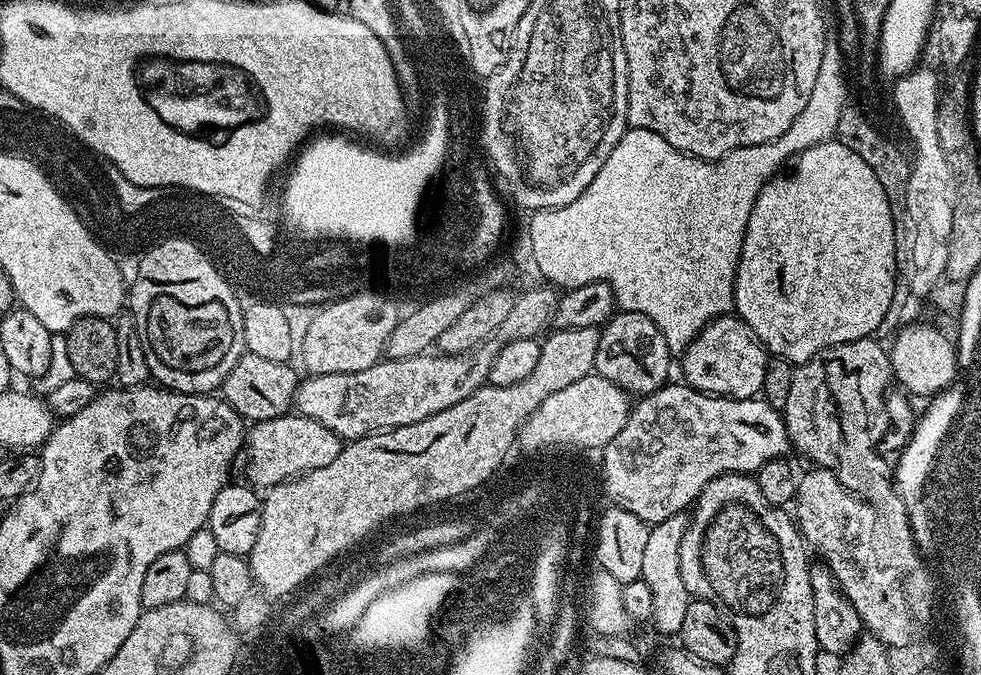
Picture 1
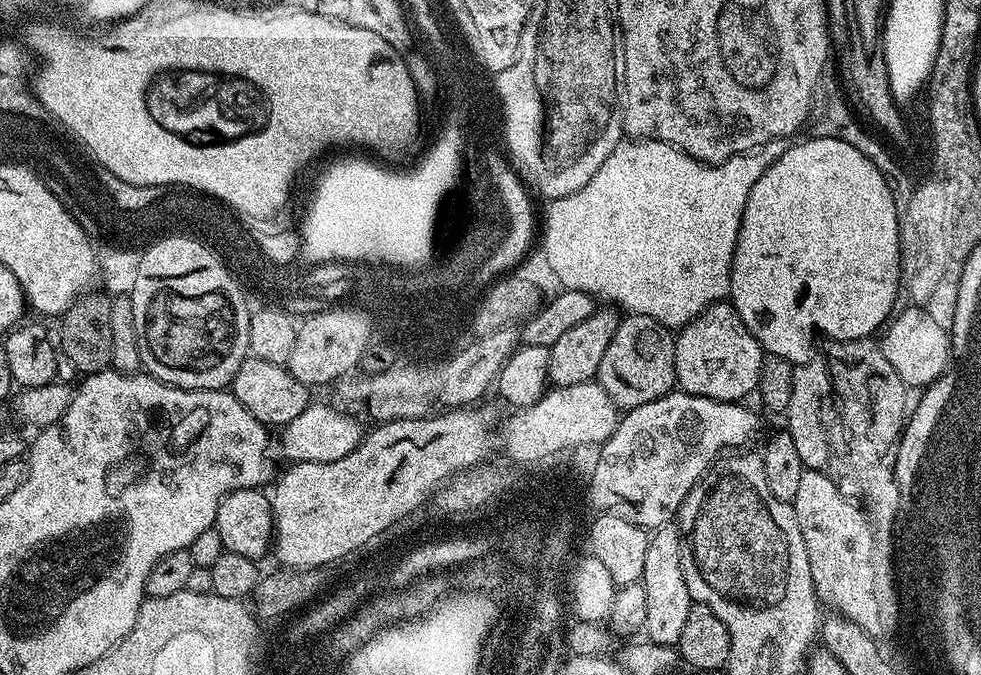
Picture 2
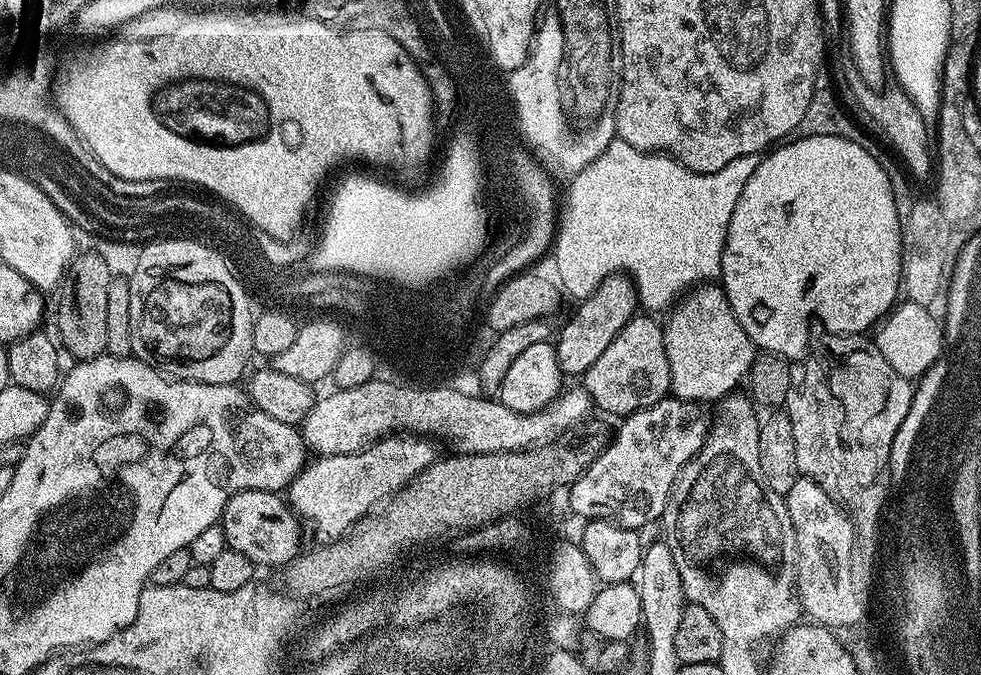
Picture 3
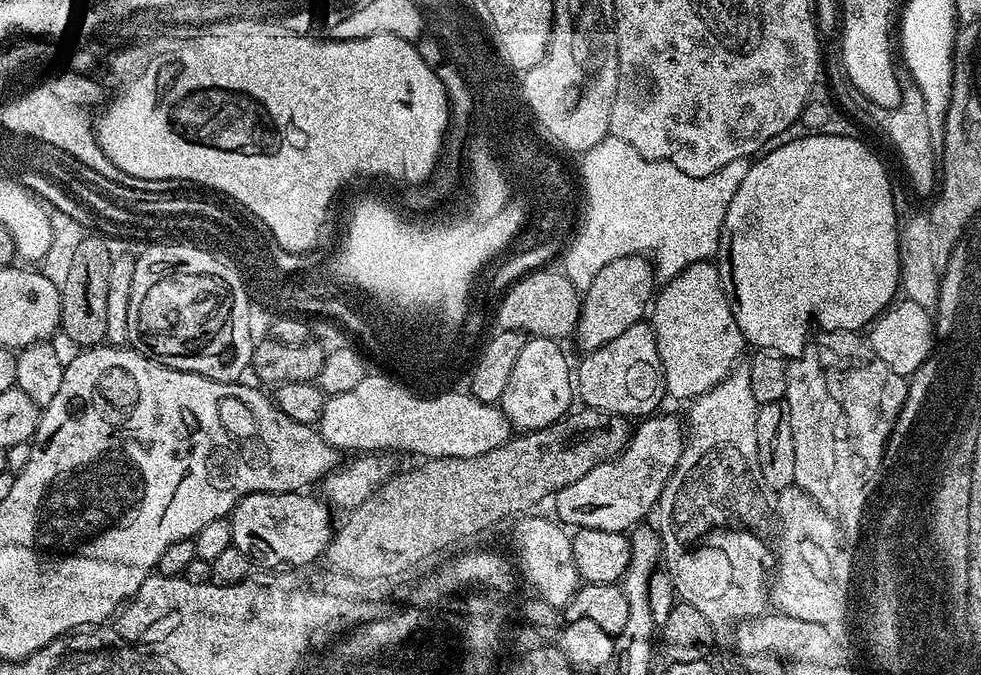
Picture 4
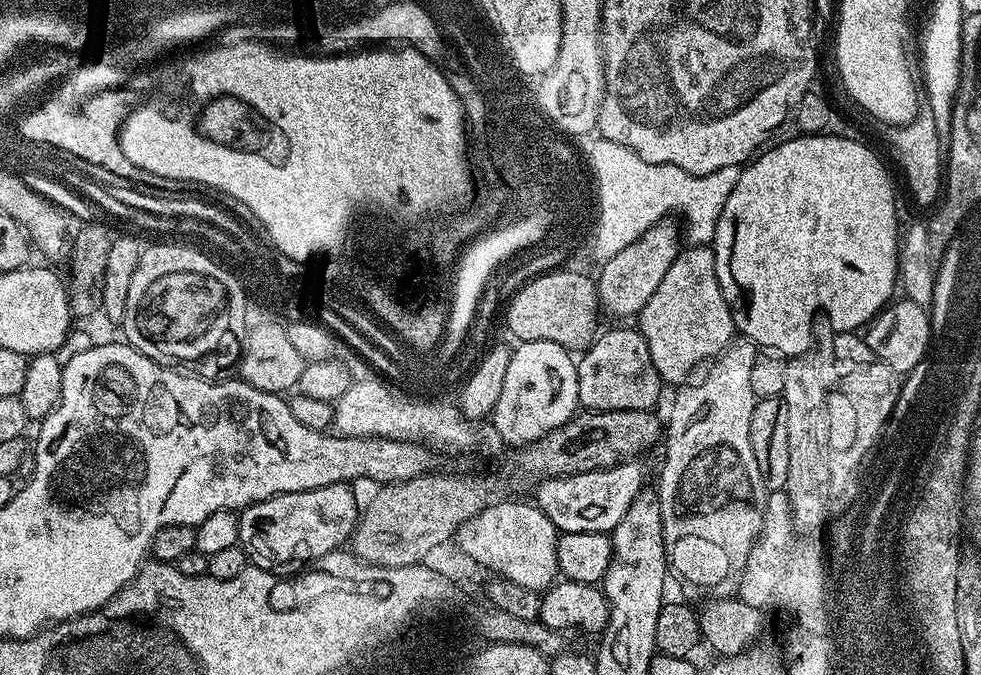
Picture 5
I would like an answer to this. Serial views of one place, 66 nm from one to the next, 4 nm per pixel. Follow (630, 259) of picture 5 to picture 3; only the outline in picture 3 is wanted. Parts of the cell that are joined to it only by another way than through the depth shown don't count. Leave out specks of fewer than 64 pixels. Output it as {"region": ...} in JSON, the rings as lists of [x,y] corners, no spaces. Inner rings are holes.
{"region":[[[617,274],[603,280],[585,300],[579,301],[575,306],[576,313],[572,320],[565,322],[560,337],[555,337],[554,347],[561,373],[565,377],[580,378],[586,370],[590,370],[590,366],[594,366],[594,362],[598,362],[598,357],[606,351],[610,342],[614,342],[622,326],[626,326],[626,322],[637,315],[636,286],[632,283],[631,276]]]}

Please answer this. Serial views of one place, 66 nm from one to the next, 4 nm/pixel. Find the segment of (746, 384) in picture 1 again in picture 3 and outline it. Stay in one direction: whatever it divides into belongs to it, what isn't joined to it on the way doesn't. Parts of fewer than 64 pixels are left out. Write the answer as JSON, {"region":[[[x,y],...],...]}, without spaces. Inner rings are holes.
{"region":[[[719,283],[697,284],[676,301],[667,316],[662,327],[666,362],[670,362],[671,395],[675,399],[719,402],[745,383],[758,349],[742,330]]]}

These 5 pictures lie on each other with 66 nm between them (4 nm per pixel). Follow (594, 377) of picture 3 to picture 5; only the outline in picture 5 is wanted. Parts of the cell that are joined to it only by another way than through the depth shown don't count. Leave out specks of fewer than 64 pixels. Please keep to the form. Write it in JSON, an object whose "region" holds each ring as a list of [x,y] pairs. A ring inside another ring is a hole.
{"region":[[[635,327],[601,331],[592,345],[583,349],[576,365],[576,373],[581,409],[590,412],[642,411],[657,407],[655,404],[660,396],[662,381],[658,370],[654,370],[646,338]]]}

